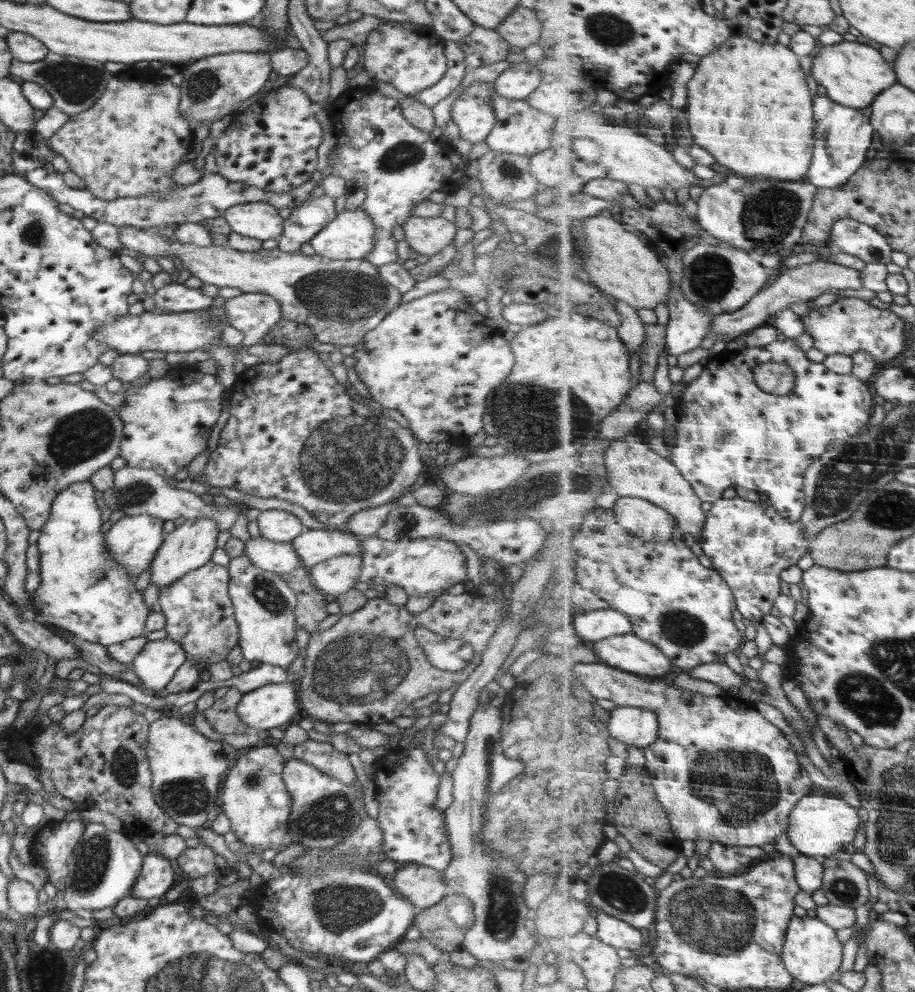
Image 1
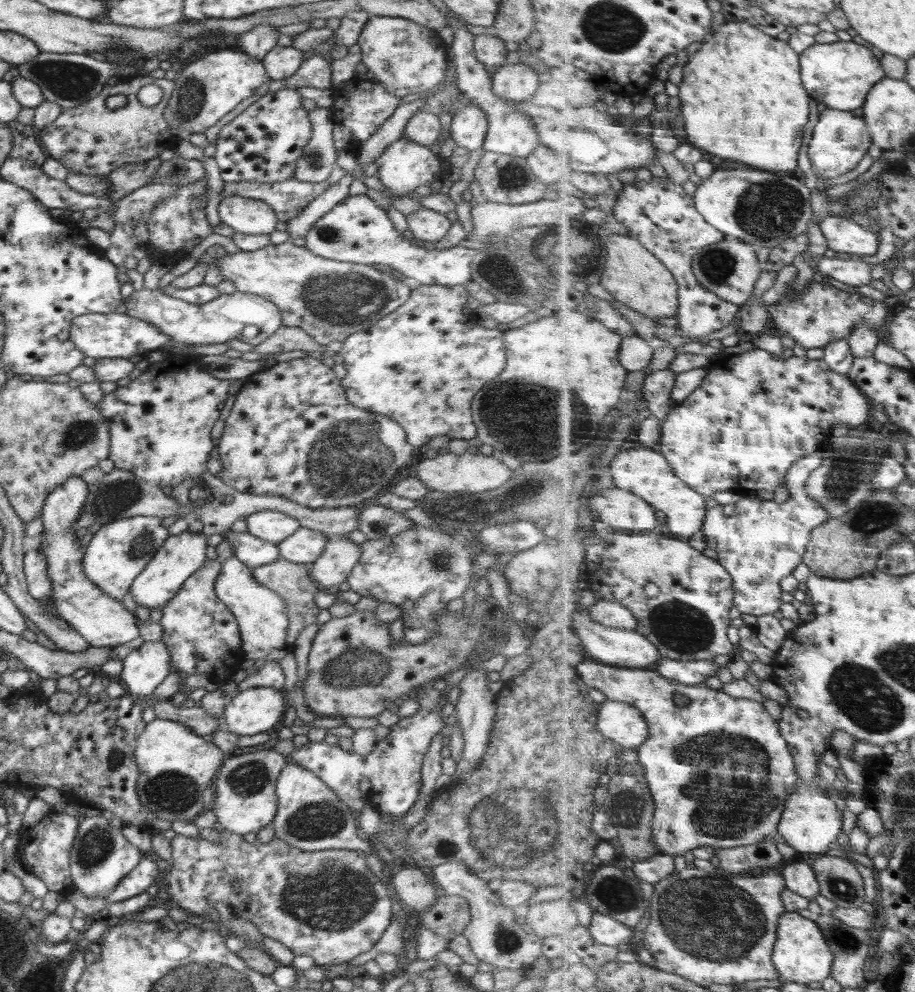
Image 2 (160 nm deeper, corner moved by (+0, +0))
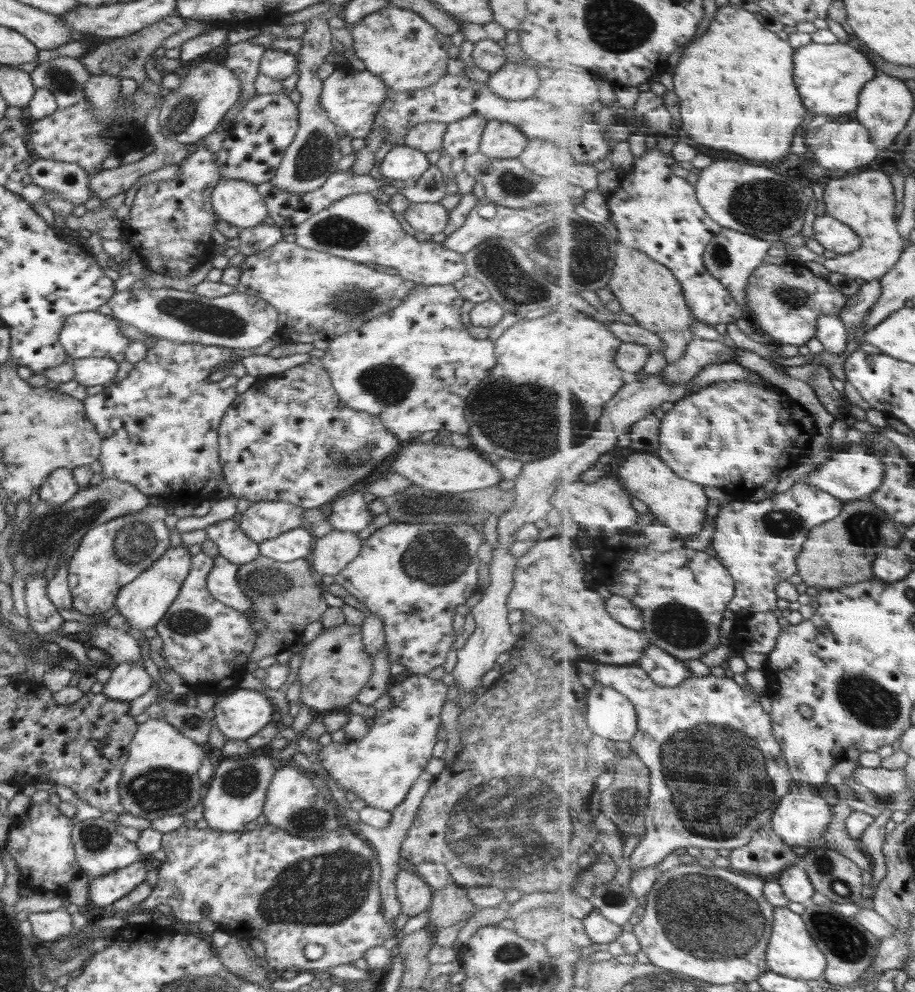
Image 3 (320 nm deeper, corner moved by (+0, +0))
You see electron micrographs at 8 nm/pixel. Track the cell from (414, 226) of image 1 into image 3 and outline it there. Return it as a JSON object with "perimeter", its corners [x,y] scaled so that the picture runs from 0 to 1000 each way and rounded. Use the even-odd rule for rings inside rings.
{"perimeter":[[[448,205],[442,218],[456,234],[471,237],[484,234],[491,223],[491,213],[481,205]]]}

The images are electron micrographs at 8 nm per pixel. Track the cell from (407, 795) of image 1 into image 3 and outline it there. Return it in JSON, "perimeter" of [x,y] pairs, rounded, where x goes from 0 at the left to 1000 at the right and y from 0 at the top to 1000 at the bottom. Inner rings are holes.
{"perimeter":[[[447,680],[439,688],[427,691],[423,700],[428,702],[428,713],[411,717],[409,730],[398,744],[379,746],[377,750],[363,747],[353,752],[348,763],[352,774],[369,794],[387,798],[402,814],[432,817],[472,763],[489,698],[482,685],[472,685],[468,680]]]}

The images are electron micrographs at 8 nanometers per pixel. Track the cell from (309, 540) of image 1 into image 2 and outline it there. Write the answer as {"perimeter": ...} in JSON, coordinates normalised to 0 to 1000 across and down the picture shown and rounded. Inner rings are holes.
{"perimeter":[[[328,531],[315,542],[303,547],[303,551],[306,560],[317,567],[342,568],[352,558],[358,543],[358,540],[346,534]]]}

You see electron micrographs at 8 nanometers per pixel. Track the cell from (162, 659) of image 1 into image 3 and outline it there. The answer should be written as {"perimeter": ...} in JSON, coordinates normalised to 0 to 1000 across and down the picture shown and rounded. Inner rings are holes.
{"perimeter":[[[134,667],[121,672],[121,682],[113,690],[113,700],[122,706],[142,708],[160,700],[166,684],[154,667]]]}

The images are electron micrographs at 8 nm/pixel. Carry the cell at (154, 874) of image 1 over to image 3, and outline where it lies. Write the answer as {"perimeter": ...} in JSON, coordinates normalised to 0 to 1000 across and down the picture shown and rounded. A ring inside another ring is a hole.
{"perimeter":[[[146,869],[138,875],[125,877],[116,883],[97,885],[97,905],[105,913],[115,914],[125,911],[128,907],[137,904],[146,895],[150,895],[161,886],[161,875],[155,869]]]}

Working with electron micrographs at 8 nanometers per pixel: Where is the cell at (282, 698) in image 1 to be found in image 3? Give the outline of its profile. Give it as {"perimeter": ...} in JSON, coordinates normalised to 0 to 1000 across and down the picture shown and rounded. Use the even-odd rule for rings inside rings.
{"perimeter":[[[257,693],[255,698],[240,700],[231,716],[231,725],[240,743],[248,746],[268,746],[278,742],[297,726],[302,726],[305,717],[293,702],[283,697]]]}

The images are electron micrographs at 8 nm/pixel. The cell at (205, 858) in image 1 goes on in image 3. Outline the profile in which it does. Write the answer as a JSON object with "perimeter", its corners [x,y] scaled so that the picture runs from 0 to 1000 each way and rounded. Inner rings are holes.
{"perimeter":[[[295,831],[283,832],[278,837],[267,837],[264,839],[244,839],[230,836],[216,837],[216,835],[205,835],[202,832],[190,839],[179,840],[177,843],[177,858],[181,861],[181,867],[173,873],[173,891],[165,896],[164,903],[153,911],[156,918],[166,919],[166,916],[173,911],[184,911],[189,917],[189,924],[200,930],[219,929],[223,925],[231,925],[237,931],[237,935],[245,938],[251,944],[258,945],[260,948],[273,948],[275,945],[284,947],[291,955],[291,966],[293,967],[294,976],[301,982],[305,982],[311,978],[322,977],[326,980],[357,980],[358,976],[369,974],[369,972],[380,972],[396,966],[398,960],[411,954],[419,954],[422,948],[426,948],[431,943],[426,931],[424,931],[419,922],[416,912],[416,901],[414,898],[414,886],[416,883],[416,874],[414,873],[412,862],[408,855],[392,841],[388,839],[384,833],[375,833],[374,837],[365,837],[365,839],[354,839],[350,845],[345,847],[334,847],[328,843],[319,843],[306,835],[302,835]],[[337,952],[346,952],[354,956],[354,964],[341,969],[333,966],[332,957]]]}

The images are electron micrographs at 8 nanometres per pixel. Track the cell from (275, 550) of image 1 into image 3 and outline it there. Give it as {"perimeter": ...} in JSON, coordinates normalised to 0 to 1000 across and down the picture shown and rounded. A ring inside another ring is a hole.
{"perimeter":[[[254,523],[240,524],[226,530],[226,542],[238,551],[239,559],[254,569],[269,569],[282,559],[283,547],[278,546]]]}

